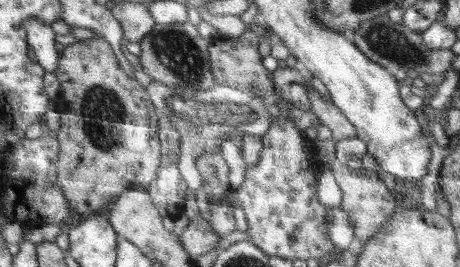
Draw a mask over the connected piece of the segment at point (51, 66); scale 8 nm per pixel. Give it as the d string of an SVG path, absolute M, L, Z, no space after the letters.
M35 19L25 21L29 44L37 57L37 65L45 68L45 72L53 73L57 71L57 60L59 59L59 46L55 41L56 33L51 25L41 23Z

